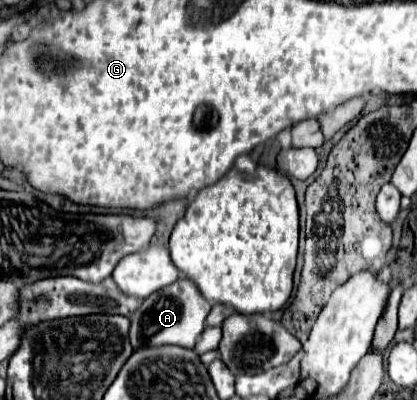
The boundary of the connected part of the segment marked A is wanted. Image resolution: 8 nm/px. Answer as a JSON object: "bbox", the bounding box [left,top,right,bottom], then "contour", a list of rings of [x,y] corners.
{"bbox":[129,279,211,349],"contour":[[[179,279],[165,289],[159,289],[151,297],[147,297],[141,307],[131,317],[129,341],[133,349],[141,349],[143,345],[179,345],[193,349],[197,337],[205,329],[205,317],[211,311],[211,303],[203,301],[203,295],[195,285],[187,279]]]}

